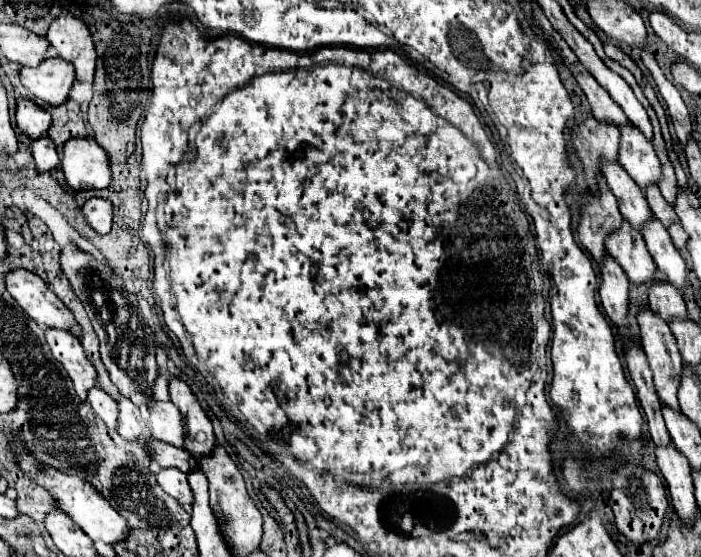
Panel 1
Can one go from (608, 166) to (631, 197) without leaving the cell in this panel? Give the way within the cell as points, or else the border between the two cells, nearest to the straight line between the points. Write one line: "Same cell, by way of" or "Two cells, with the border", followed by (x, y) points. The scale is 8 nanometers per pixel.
Same cell, by way of (618, 182)

